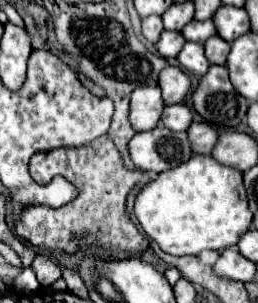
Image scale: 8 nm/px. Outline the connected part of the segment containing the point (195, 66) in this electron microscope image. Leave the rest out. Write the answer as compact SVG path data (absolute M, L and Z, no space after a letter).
M187 42L183 46L183 52L179 52L177 60L187 72L193 72L195 76L203 76L211 66L209 60L205 58L203 44L197 44L197 42Z

